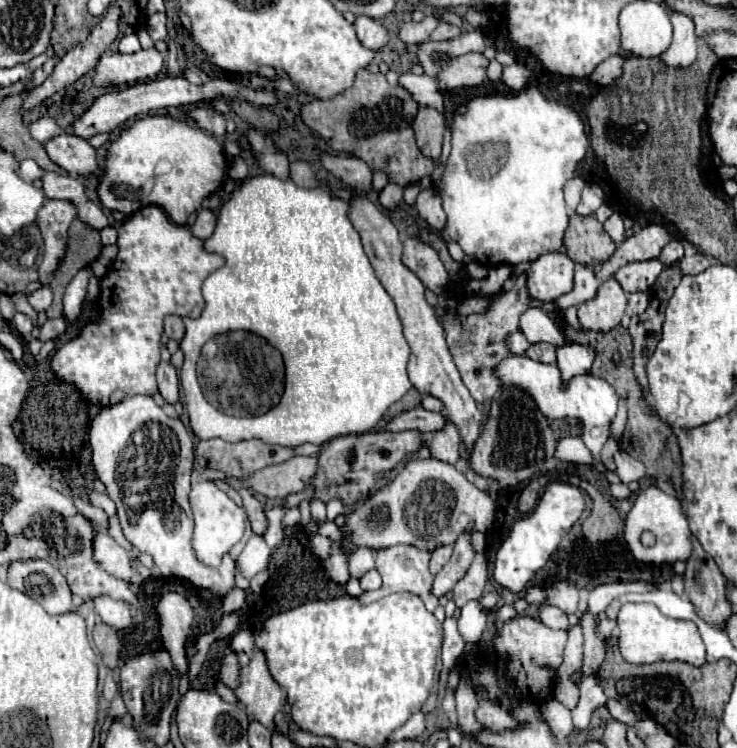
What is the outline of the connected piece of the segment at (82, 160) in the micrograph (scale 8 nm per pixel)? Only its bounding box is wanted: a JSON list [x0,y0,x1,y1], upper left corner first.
[45,135,97,177]

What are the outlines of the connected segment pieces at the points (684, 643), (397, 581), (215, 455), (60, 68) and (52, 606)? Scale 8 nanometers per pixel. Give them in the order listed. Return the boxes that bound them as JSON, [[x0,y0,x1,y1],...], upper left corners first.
[[617,603,705,667],[359,545,439,611],[197,439,295,477],[23,7,121,111],[9,559,75,615]]

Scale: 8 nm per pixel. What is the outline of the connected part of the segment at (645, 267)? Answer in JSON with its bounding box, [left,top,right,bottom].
[615,259,665,293]

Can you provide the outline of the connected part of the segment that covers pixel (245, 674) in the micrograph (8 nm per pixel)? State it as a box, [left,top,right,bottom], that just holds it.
[235,651,283,731]

